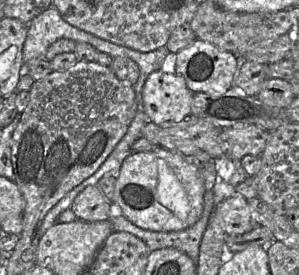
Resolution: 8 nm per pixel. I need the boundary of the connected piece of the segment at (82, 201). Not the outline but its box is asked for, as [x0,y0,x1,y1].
[70,185,110,222]

